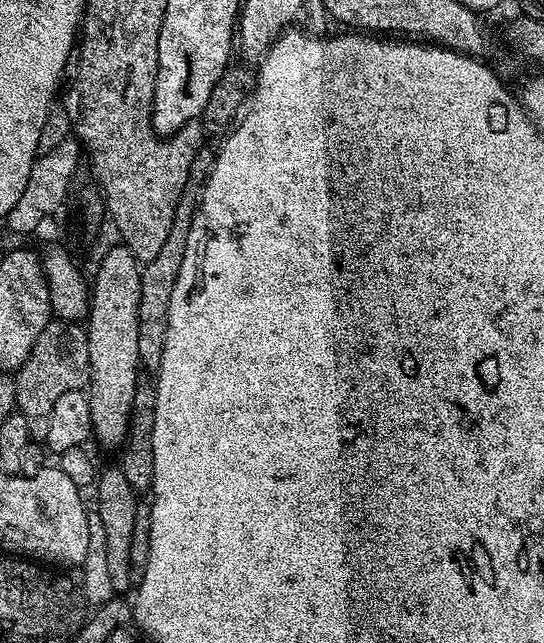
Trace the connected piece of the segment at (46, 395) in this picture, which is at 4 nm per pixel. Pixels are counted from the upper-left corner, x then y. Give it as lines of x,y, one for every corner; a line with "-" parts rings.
59,318
38,334
38,342
34,342
34,350
30,350
30,358
15,373
16,406
18,411
30,422
47,421
50,410
54,410
54,402
67,392
79,392
87,389
90,378
90,350
88,349
87,331
79,323

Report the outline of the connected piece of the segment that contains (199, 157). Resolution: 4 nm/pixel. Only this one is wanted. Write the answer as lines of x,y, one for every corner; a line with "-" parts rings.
208,150
197,152
194,162
190,166
186,186
175,207
174,222
166,236
166,243
159,251
157,258
147,261
141,269
140,298
139,298
139,334
138,352
141,367
157,371
161,364
161,352
164,349
164,341
160,338
160,328
165,328
168,318
170,294
173,292
174,282
177,280
178,270
181,268
181,258
185,252
185,242
192,229
193,216
200,201
200,191
208,180
208,172
212,168
214,156

